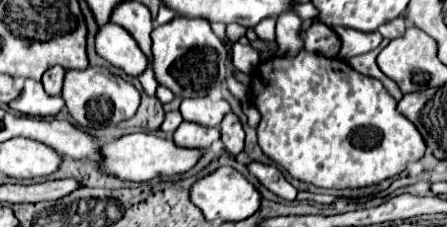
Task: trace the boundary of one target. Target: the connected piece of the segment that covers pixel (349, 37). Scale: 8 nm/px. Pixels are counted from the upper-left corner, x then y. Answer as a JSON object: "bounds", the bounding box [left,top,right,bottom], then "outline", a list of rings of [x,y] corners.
{"bounds":[335,27,383,61],"outline":[[[335,27],[337,35],[341,37],[341,51],[339,51],[339,57],[349,61],[351,57],[357,57],[361,53],[369,53],[371,49],[375,49],[383,37],[379,31],[373,31],[373,33],[363,33],[363,31],[355,31],[355,29],[349,29],[349,27]]]}

